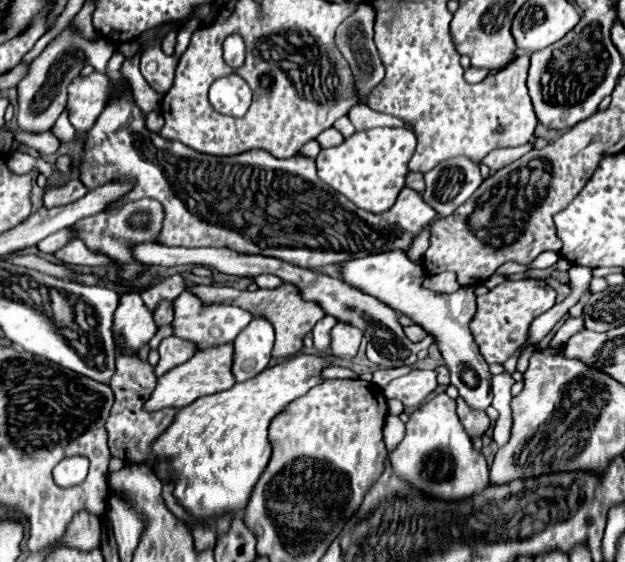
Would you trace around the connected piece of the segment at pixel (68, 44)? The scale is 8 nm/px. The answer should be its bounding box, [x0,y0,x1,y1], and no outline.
[18,26,110,132]

